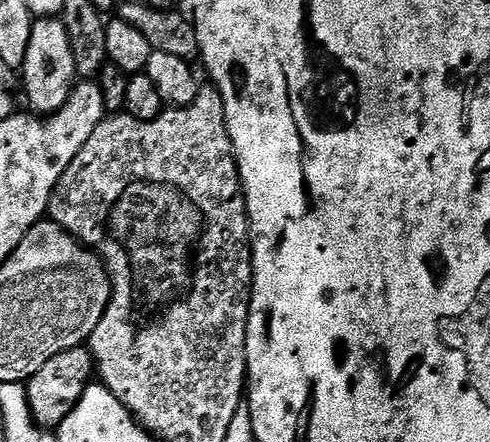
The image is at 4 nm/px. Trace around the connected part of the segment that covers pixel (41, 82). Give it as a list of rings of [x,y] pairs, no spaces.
[[[39,19],[32,24],[29,51],[25,51],[21,76],[23,89],[27,92],[27,101],[36,114],[50,115],[67,102],[71,90],[77,84],[77,74],[73,63],[73,51],[69,47],[69,35],[62,20]]]

